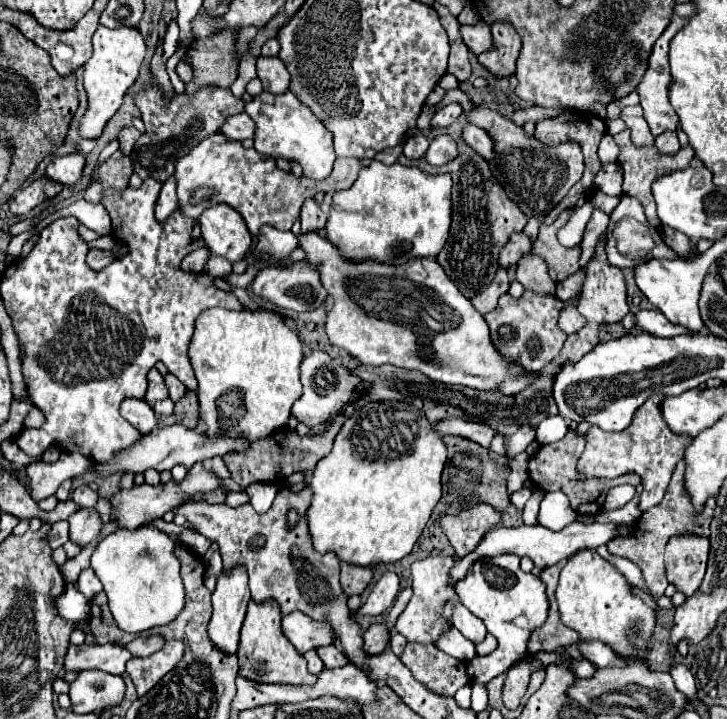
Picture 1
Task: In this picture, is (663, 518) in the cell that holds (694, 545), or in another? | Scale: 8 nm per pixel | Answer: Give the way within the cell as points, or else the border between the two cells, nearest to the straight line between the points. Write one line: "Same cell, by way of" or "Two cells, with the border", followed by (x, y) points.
Two cells, with the border (668, 585), (668, 580), (666, 577), (666, 566), (664, 565), (664, 553), (666, 545), (670, 542), (670, 539), (680, 535), (695, 535), (708, 537)

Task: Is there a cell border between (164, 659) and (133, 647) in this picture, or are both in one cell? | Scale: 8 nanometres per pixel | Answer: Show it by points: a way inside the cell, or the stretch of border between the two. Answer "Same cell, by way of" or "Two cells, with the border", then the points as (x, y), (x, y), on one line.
Two cells, with the border (132, 657), (147, 658), (147, 656), (151, 656), (151, 654), (158, 652), (163, 647), (163, 644), (166, 641)

